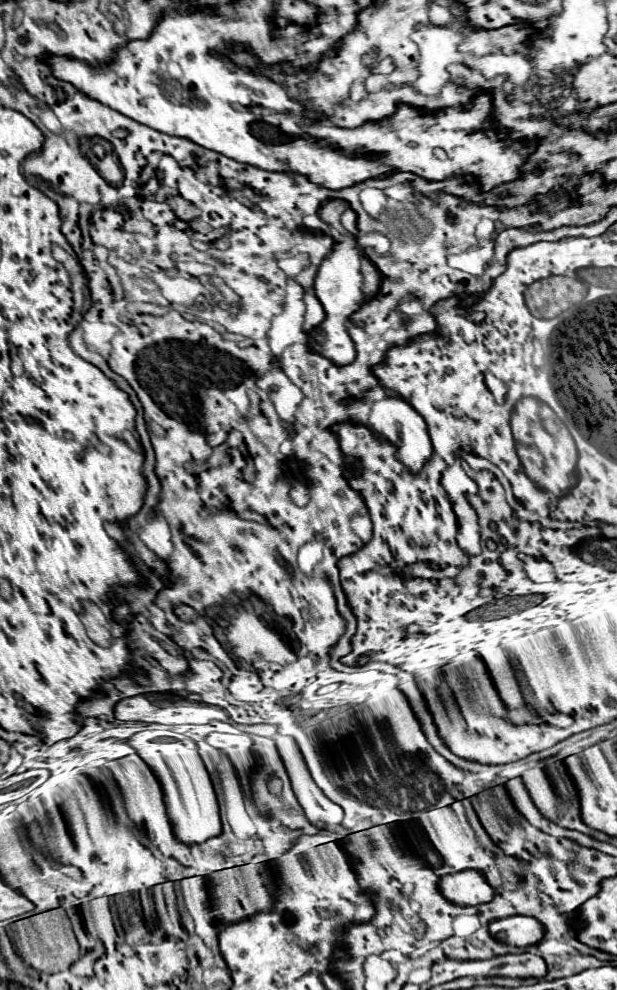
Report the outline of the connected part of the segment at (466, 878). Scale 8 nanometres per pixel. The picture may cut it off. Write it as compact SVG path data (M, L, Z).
M459 871L439 879L441 895L459 907L471 907L489 903L493 899L493 889L485 877L477 871Z

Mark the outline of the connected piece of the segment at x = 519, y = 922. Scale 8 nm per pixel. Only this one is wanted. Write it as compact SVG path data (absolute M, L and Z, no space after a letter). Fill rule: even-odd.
M505 917L495 919L489 923L489 933L499 943L511 945L511 947L529 947L537 945L543 939L543 927L533 917Z

